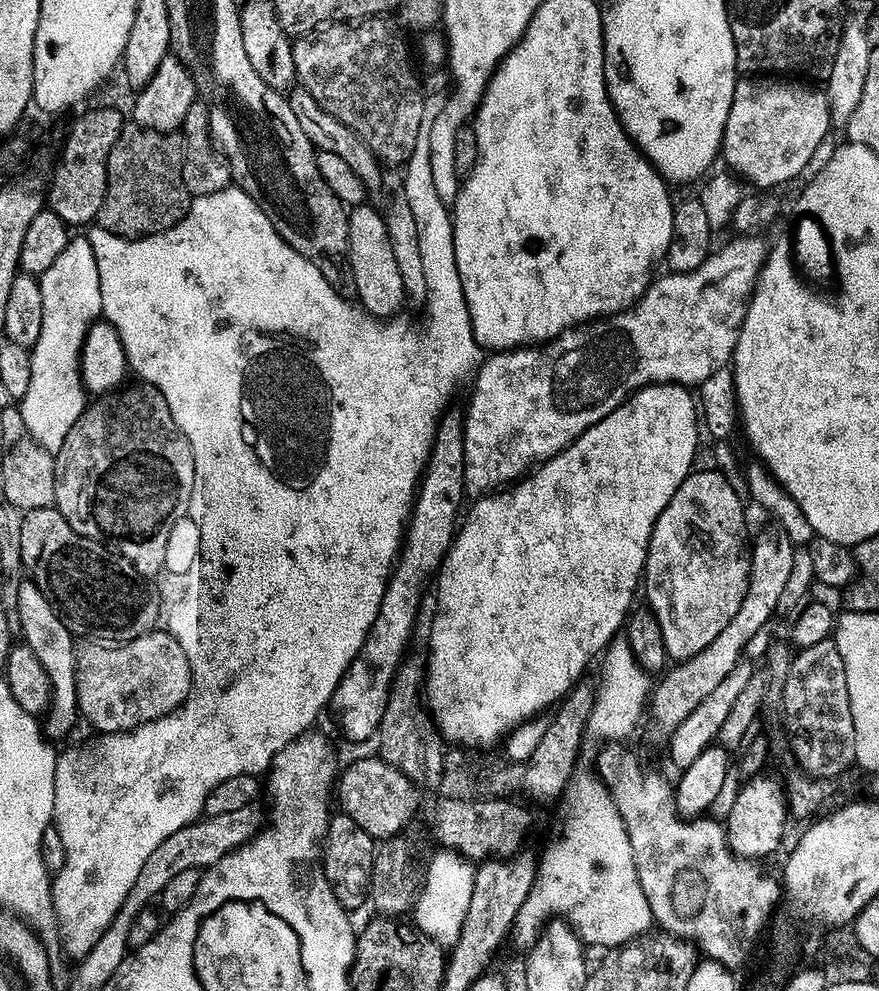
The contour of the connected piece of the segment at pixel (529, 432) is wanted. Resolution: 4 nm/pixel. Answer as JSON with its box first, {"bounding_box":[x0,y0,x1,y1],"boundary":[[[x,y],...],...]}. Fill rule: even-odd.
{"bounding_box":[462,350,574,494],"boundary":[[[515,350],[491,358],[483,361],[475,377],[468,429],[462,432],[464,486],[469,493],[480,492],[476,494],[491,493],[527,477],[530,470],[559,455],[574,440],[574,429],[560,412],[552,412],[552,400],[548,400],[548,360],[520,356]]]}

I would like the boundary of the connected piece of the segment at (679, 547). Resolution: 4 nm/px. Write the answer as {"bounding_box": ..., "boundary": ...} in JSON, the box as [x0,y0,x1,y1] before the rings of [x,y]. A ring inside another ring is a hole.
{"bounding_box":[642,540,750,661],"boundary":[[[649,540],[648,562],[644,565],[642,579],[648,591],[647,603],[661,624],[665,650],[673,661],[692,659],[726,630],[748,592],[749,563],[750,552],[746,540]]]}

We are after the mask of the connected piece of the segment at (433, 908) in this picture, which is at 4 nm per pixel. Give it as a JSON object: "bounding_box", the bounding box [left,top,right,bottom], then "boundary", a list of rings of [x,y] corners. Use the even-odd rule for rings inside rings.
{"bounding_box":[414,849,474,946],"boundary":[[[448,849],[438,852],[428,868],[426,886],[417,897],[414,922],[418,929],[442,946],[446,942],[455,943],[462,932],[467,912],[470,910],[474,870],[471,861],[465,856]]]}

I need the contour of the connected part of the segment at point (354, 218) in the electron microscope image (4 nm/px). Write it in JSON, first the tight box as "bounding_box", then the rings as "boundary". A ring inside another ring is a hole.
{"bounding_box":[348,206,406,318],"boundary":[[[356,206],[348,212],[348,268],[350,280],[360,295],[359,303],[365,312],[377,318],[390,318],[400,308],[400,298],[406,289],[398,262],[394,258],[394,246],[390,242],[388,227],[383,215],[369,206]]]}

